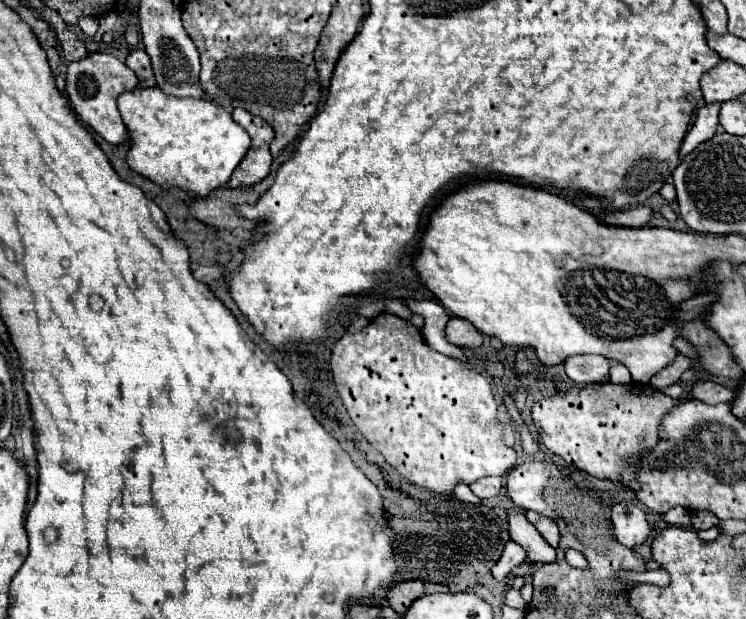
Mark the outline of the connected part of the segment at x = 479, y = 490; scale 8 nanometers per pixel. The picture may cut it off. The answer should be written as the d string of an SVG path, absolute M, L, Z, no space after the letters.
M482 477L478 483L470 485L470 489L480 497L480 499L490 499L496 497L502 489L502 477Z

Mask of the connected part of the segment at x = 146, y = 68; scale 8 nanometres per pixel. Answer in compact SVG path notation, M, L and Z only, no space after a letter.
M132 51L126 59L126 65L138 75L138 81L142 87L156 87L150 57L144 51Z

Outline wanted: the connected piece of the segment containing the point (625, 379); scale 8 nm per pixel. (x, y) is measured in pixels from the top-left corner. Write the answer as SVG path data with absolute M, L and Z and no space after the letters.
M610 361L612 363L612 369L610 369L610 381L614 383L614 385L626 385L626 383L630 383L630 377L626 375L626 367L622 365L622 363L618 363L618 361Z

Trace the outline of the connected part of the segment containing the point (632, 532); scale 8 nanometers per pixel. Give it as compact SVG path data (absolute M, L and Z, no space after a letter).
M616 503L612 507L612 525L616 539L630 549L642 545L652 533L652 525L648 523L646 513L630 503Z

